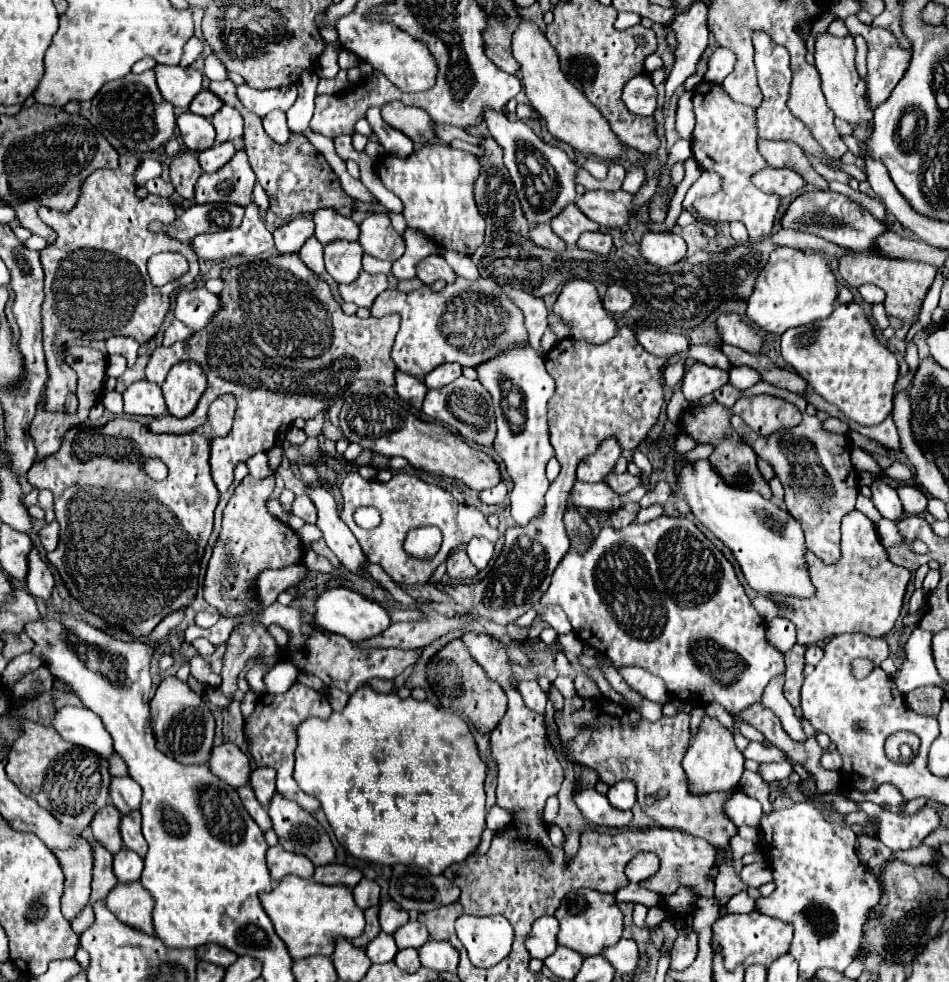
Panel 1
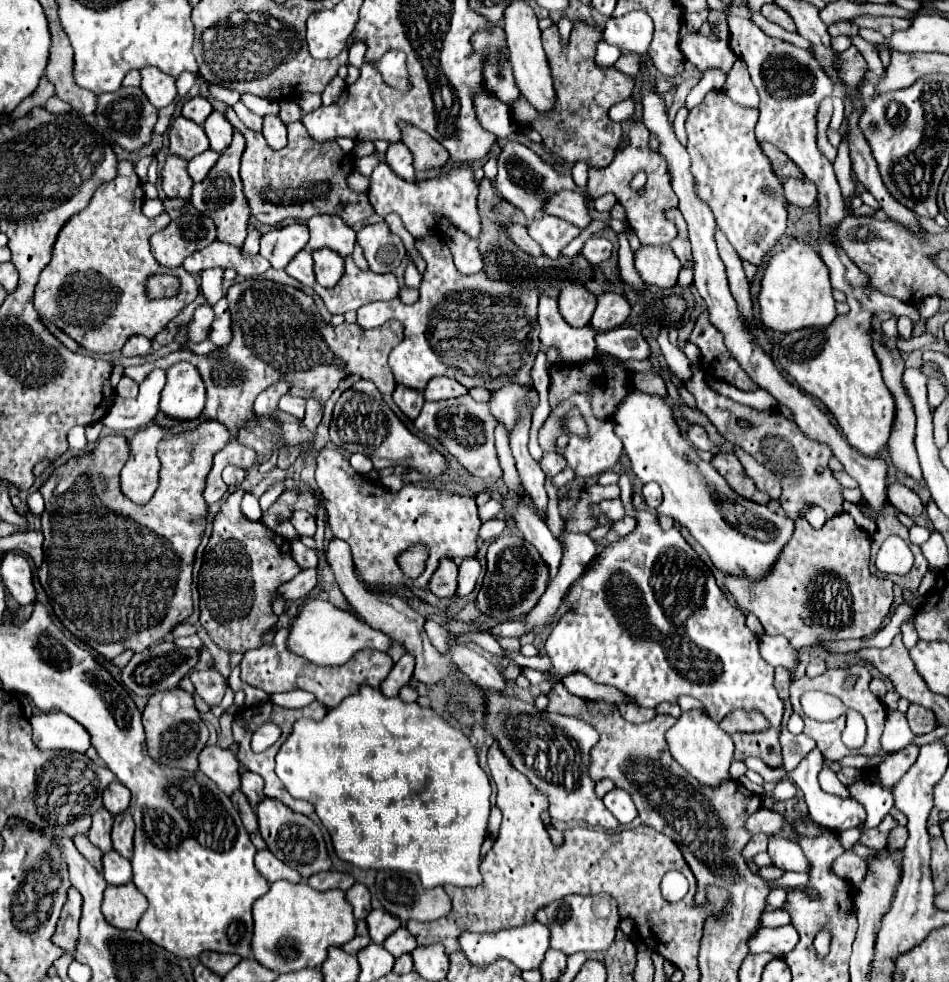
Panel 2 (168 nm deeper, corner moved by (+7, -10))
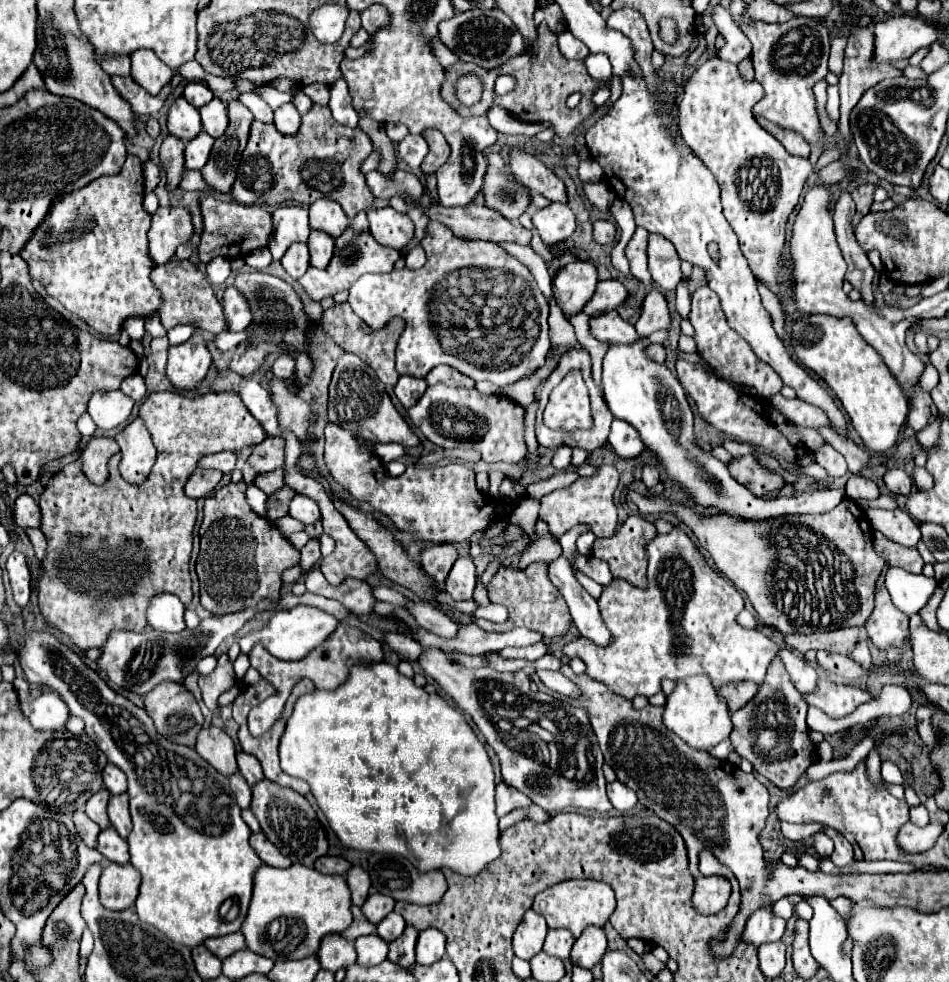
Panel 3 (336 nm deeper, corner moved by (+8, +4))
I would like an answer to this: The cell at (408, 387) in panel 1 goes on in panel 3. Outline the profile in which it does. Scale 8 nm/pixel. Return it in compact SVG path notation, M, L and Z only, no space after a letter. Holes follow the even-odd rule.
M399 377L397 385L395 385L395 395L397 395L397 399L401 401L401 405L403 405L405 409L409 409L409 407L413 407L413 405L419 401L419 397L425 393L425 389L427 389L425 379Z

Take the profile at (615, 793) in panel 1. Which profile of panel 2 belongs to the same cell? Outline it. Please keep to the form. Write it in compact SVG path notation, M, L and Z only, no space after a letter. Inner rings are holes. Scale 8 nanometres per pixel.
M612 789L612 791L608 791L602 801L604 801L606 809L608 809L622 825L630 823L630 821L638 815L638 813L636 813L636 807L634 807L634 803L632 803L632 797L630 797L624 789Z

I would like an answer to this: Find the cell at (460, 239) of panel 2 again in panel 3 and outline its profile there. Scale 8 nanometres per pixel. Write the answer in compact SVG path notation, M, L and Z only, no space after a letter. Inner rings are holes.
M407 135L401 143L399 143L399 157L411 167L417 169L421 165L421 161L425 159L425 155L429 153L427 141L421 135Z

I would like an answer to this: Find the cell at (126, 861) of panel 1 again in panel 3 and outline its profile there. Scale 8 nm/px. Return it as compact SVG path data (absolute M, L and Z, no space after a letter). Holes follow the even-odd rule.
M107 827L105 831L99 833L99 839L97 839L97 851L107 859L107 861L113 861L113 863L129 863L129 851L127 851L127 841L121 839L115 829Z

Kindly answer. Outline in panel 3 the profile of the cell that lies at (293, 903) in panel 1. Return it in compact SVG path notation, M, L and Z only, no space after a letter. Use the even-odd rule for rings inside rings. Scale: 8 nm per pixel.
M295 863L287 869L275 867L259 867L253 875L253 897L247 911L247 917L241 925L241 933L245 935L245 943L251 951L261 953L273 961L283 959L303 959L307 955L315 955L319 949L319 941L329 933L341 933L351 925L351 895L345 877L339 875L323 875L313 867ZM291 917L299 921L301 943L289 953L275 953L271 943L267 941L267 927L273 919Z

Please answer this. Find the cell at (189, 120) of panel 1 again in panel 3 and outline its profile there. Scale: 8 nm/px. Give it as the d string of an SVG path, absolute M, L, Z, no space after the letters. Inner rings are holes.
M177 97L173 101L173 105L169 107L167 129L175 137L179 137L183 141L191 141L193 137L197 137L201 133L199 111L191 103L187 103L183 97Z

